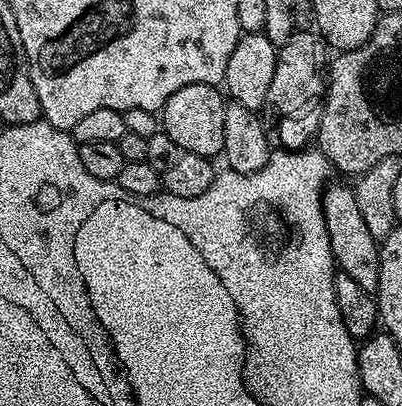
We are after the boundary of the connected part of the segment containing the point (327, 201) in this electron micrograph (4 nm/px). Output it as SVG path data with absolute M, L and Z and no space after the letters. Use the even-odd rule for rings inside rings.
M331 183L323 190L323 214L325 215L325 231L329 231L329 247L333 251L338 272L349 275L365 291L374 294L381 279L381 259L379 258L380 242L369 235L369 227L357 208L355 190L350 184L335 185Z

